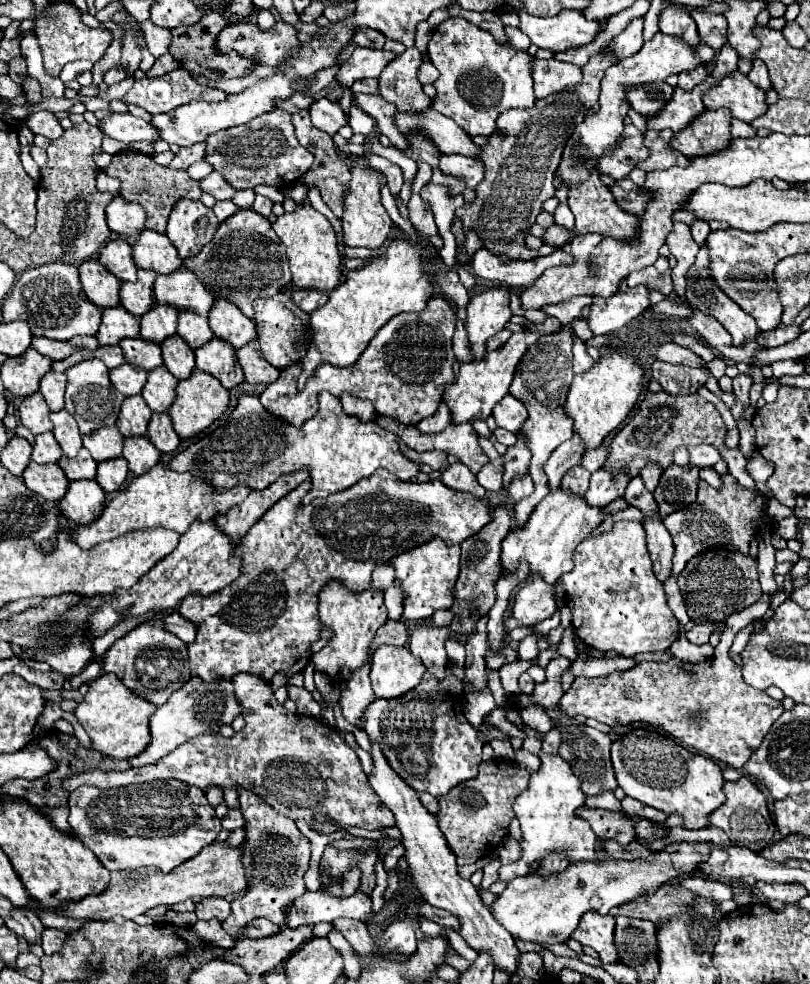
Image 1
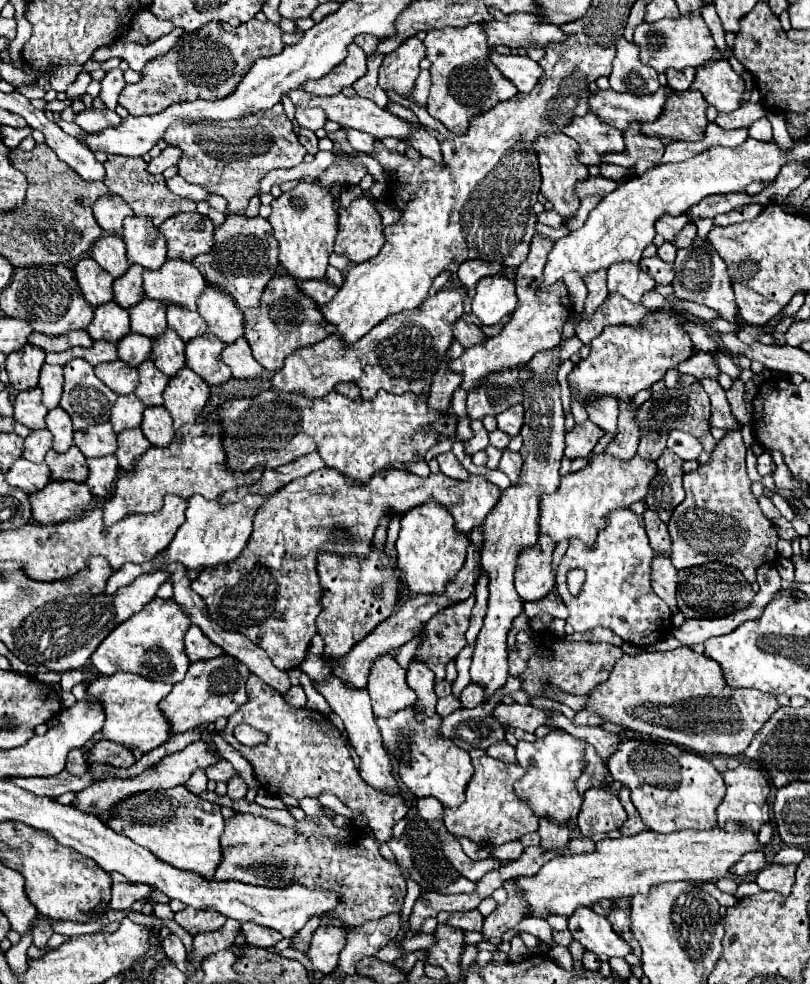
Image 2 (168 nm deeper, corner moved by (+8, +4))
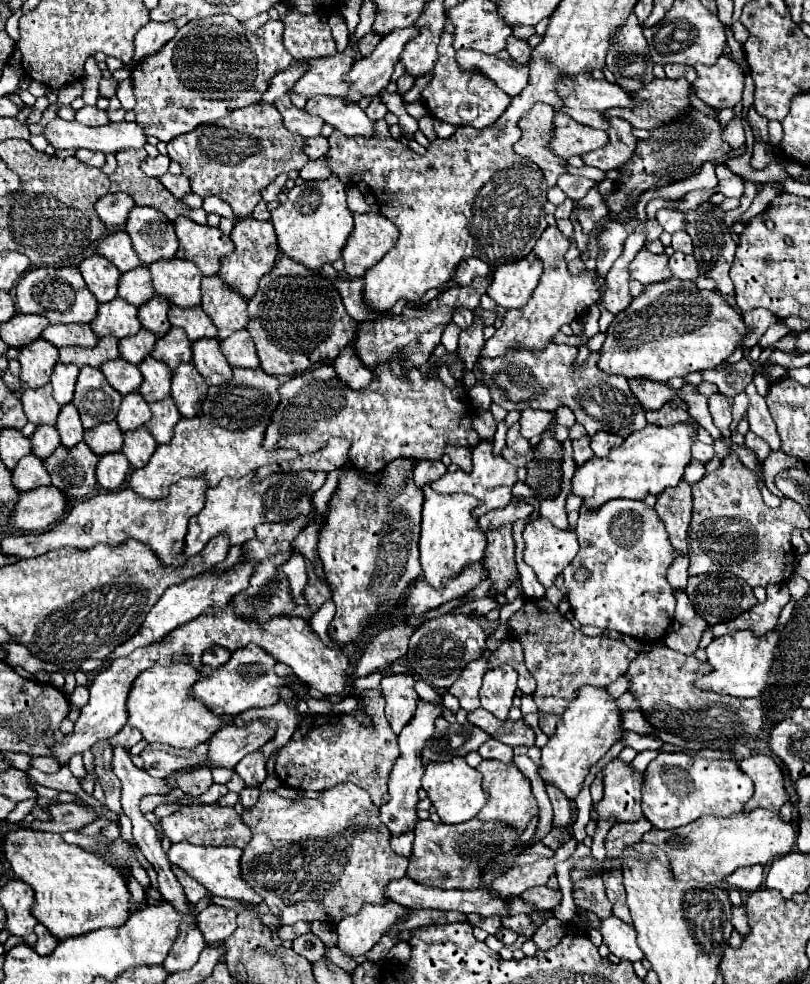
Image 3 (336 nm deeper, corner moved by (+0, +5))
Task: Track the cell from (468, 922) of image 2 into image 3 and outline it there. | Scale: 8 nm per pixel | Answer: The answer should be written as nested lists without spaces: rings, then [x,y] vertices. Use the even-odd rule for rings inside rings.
[[[477,918],[477,922],[473,922],[475,926],[481,926],[487,934],[497,934],[501,928],[501,918]]]

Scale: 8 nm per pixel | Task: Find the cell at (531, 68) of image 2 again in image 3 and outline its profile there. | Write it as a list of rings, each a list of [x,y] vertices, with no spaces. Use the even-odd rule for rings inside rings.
[[[459,50],[455,54],[455,60],[461,70],[481,72],[485,78],[493,80],[511,98],[521,94],[521,90],[529,82],[529,66],[515,64],[505,50],[493,56],[483,52],[473,52],[473,50]]]

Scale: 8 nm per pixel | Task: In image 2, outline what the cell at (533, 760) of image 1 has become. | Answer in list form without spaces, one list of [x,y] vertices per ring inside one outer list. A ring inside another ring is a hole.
[[[499,741],[499,743],[491,745],[491,747],[487,749],[487,755],[497,757],[497,759],[501,759],[501,761],[505,761],[505,763],[517,763],[515,747],[513,747],[513,745],[509,745],[507,741]]]

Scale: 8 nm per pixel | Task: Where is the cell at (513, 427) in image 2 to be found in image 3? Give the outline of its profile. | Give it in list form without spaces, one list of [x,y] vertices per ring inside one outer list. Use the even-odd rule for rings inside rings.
[[[525,408],[521,414],[521,436],[531,440],[533,436],[539,436],[547,430],[547,426],[551,424],[553,414],[545,412],[545,410],[533,410],[533,408]]]

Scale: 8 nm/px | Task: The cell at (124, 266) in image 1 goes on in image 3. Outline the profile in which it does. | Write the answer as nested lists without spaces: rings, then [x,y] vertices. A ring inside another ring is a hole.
[[[117,230],[109,236],[105,236],[97,244],[97,254],[107,258],[111,264],[115,264],[119,272],[129,272],[141,264],[133,246],[131,246],[129,234],[123,230]]]

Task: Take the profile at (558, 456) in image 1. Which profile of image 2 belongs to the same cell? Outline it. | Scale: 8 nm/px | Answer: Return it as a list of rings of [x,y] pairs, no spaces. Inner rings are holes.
[[[585,421],[581,425],[575,425],[567,433],[567,447],[565,447],[565,457],[567,459],[577,459],[577,457],[587,457],[595,443],[603,437],[603,431],[593,425],[593,421]]]

